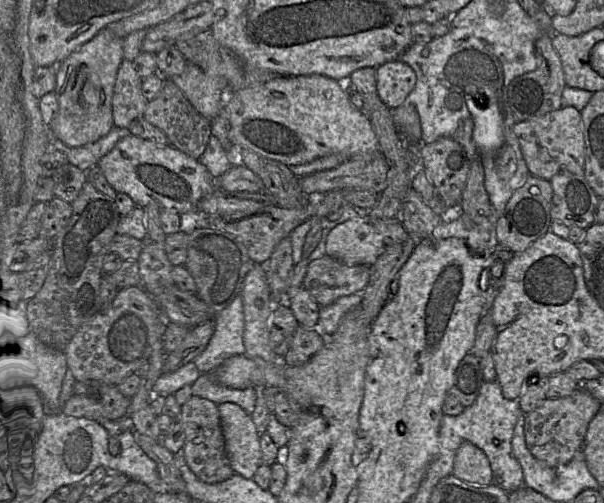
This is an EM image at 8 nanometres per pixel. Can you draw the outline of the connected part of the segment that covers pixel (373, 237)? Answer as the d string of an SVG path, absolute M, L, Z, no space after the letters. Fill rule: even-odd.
M368 217L344 221L329 232L326 240L326 255L349 266L371 266L385 249L382 235Z

